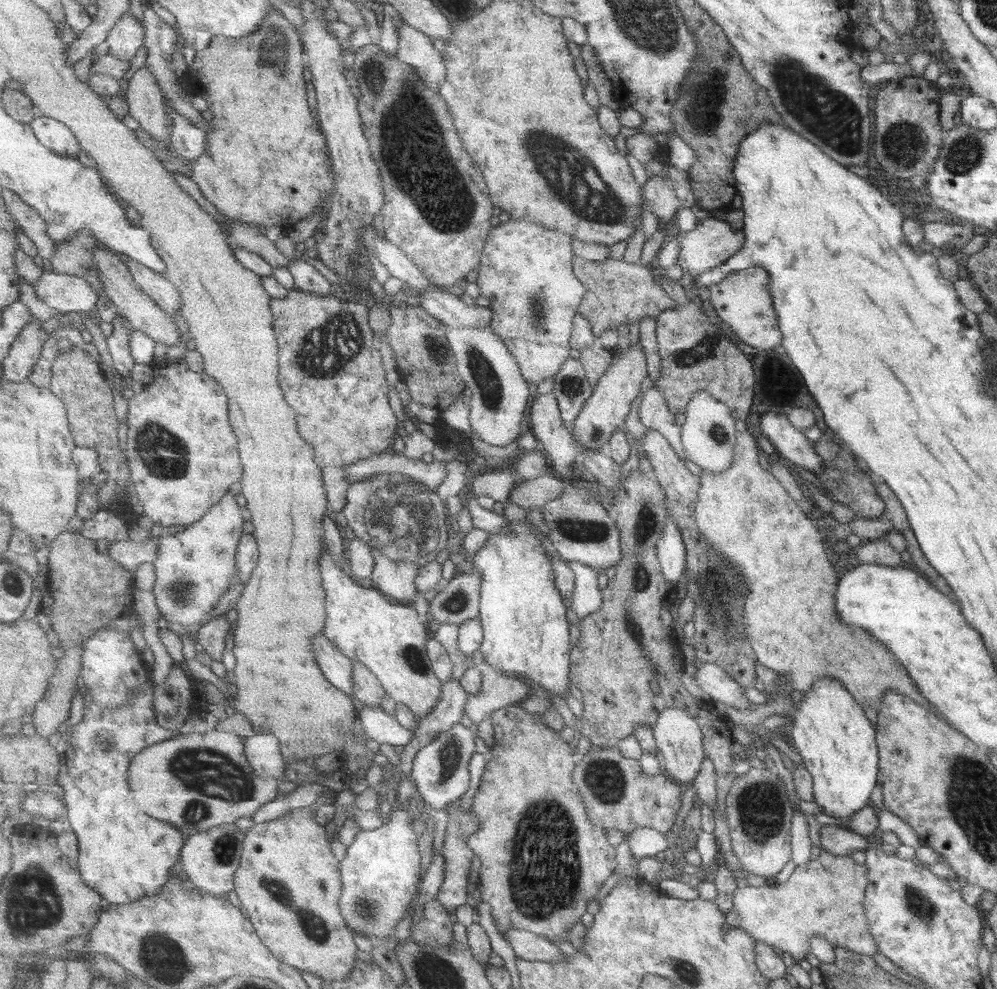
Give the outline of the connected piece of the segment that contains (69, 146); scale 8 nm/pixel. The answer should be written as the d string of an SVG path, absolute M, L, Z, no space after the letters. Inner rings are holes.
M40 115L31 122L31 125L36 128L35 134L47 148L55 150L65 157L78 159L82 148L70 126L46 115Z

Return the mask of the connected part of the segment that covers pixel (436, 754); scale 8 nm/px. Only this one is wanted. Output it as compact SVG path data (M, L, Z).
M460 722L454 729L442 731L438 739L434 739L432 744L420 750L412 774L419 785L420 793L430 806L438 810L446 810L448 804L456 802L470 790L470 782L472 782L470 762L478 752L478 738L480 738L480 730Z

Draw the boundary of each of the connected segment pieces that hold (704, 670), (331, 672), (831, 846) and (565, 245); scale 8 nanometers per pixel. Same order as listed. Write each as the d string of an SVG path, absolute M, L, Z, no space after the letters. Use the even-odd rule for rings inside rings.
M700 663L700 666L695 666L691 671L696 673L697 683L709 702L724 702L740 711L751 707L751 703L745 700L738 682L718 665Z
M325 634L316 635L316 656L328 680L348 695L354 695L354 662Z
M823 825L819 832L822 849L838 856L850 857L853 852L864 851L873 843L869 838L835 825Z
M510 219L493 228L479 266L481 294L491 300L494 311L492 329L506 341L519 360L528 382L540 384L560 374L564 363L572 358L575 318L587 298L587 286L576 276L575 239L564 231L548 228L535 221Z

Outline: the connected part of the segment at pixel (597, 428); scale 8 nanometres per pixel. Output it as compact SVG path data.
M639 343L629 346L628 352L613 353L612 365L606 375L600 378L600 383L595 388L592 398L588 399L583 414L574 422L575 440L580 441L588 449L608 451L612 442L612 435L616 431L626 428L626 420L630 416L632 404L642 394L642 386L651 376L648 364L648 352Z

